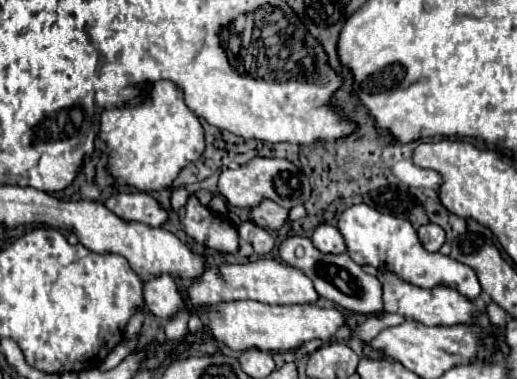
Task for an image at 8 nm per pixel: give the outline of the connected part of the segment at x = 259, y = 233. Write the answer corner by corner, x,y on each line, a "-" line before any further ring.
244,221
244,223
238,227
238,235
240,235
240,239
248,241
258,255
266,255
266,253
270,253
272,247
274,247
272,235
270,235
266,229
254,225
252,221

